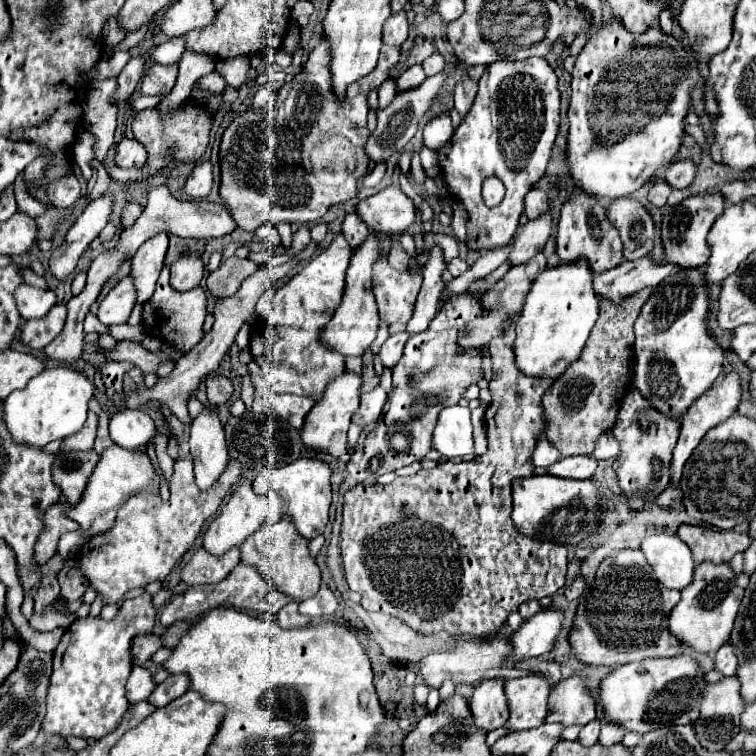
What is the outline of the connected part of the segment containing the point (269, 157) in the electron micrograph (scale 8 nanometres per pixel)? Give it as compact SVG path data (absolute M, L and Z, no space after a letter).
M322 37L306 67L290 81L290 115L276 115L274 129L262 127L262 117L256 117L256 111L250 109L224 131L220 195L232 209L238 227L256 231L264 223L312 223L332 205L356 197L358 183L370 167L370 157L364 151L368 141L368 93L388 79L400 61L400 49L384 45L374 71L350 83L342 99L334 93L330 59L330 41Z

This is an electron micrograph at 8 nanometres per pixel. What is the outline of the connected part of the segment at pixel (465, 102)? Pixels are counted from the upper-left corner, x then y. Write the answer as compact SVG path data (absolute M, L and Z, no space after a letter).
M464 79L456 85L454 103L456 103L456 111L462 115L462 119L470 111L472 103L474 103L474 97L476 97L476 91L478 91L478 83L472 81L472 79Z

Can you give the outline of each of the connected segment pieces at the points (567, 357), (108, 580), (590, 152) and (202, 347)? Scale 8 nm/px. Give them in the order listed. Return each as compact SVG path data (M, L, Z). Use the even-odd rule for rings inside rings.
M586 259L560 263L538 275L526 297L526 303L516 317L516 363L524 375L556 379L578 359L590 331L600 317L600 297L592 283L594 271Z
M176 461L174 475L170 483L170 497L164 501L158 495L142 493L128 499L116 517L116 525L106 535L92 537L78 553L80 567L88 581L104 595L106 603L118 603L128 591L136 587L146 587L150 581L164 581L172 571L174 563L192 547L200 527L208 517L212 517L230 491L232 483L240 477L240 463L230 461L222 479L206 493L200 493L194 483L192 461Z
M608 19L602 25L590 27L588 41L572 71L572 97L568 109L568 161L578 189L598 199L628 197L674 161L686 137L686 115L692 105L692 89L702 79L698 61L698 55L682 47L676 35L664 33L658 21L640 35L626 31L620 19Z
M290 259L290 261L286 261L286 263L280 265L280 267L270 267L270 265L268 265L268 267L260 267L254 275L250 275L250 277L240 285L240 289L236 291L236 295L226 297L226 299L218 299L218 301L216 301L216 307L214 307L214 317L216 317L214 327L204 335L204 339L202 339L190 353L186 353L186 355L174 365L174 371L170 373L170 379L168 379L168 377L162 377L152 389L124 393L124 405L126 405L128 409L136 409L138 405L148 403L148 401L168 403L168 407L178 415L178 419L182 423L190 423L192 419L188 413L186 401L188 401L190 393L198 387L198 381L201 381L202 377L206 377L217 370L222 361L222 357L226 355L226 351L228 351L230 345L234 343L236 333L238 333L240 327L248 321L248 317L252 315L258 297L268 289L268 285L270 285L272 281L278 281L278 279L286 277L290 271L296 269L296 265L300 265L300 261Z

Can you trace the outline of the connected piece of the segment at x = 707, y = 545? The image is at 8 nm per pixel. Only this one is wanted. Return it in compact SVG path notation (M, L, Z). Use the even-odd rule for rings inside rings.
M680 525L678 537L686 545L690 545L696 563L730 561L734 553L746 551L752 543L750 535L736 533L736 531L714 531L714 529L698 527L698 525Z

